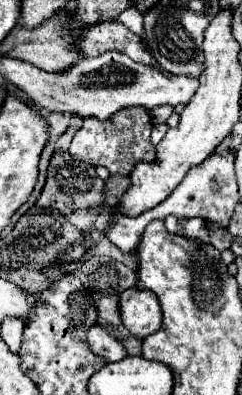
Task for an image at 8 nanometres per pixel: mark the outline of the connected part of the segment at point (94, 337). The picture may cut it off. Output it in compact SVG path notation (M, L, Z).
M93 325L89 327L87 331L87 345L89 349L93 349L95 355L99 355L103 361L107 363L113 363L113 361L121 361L127 353L121 345L121 341L113 339L105 329L101 329L99 325Z

